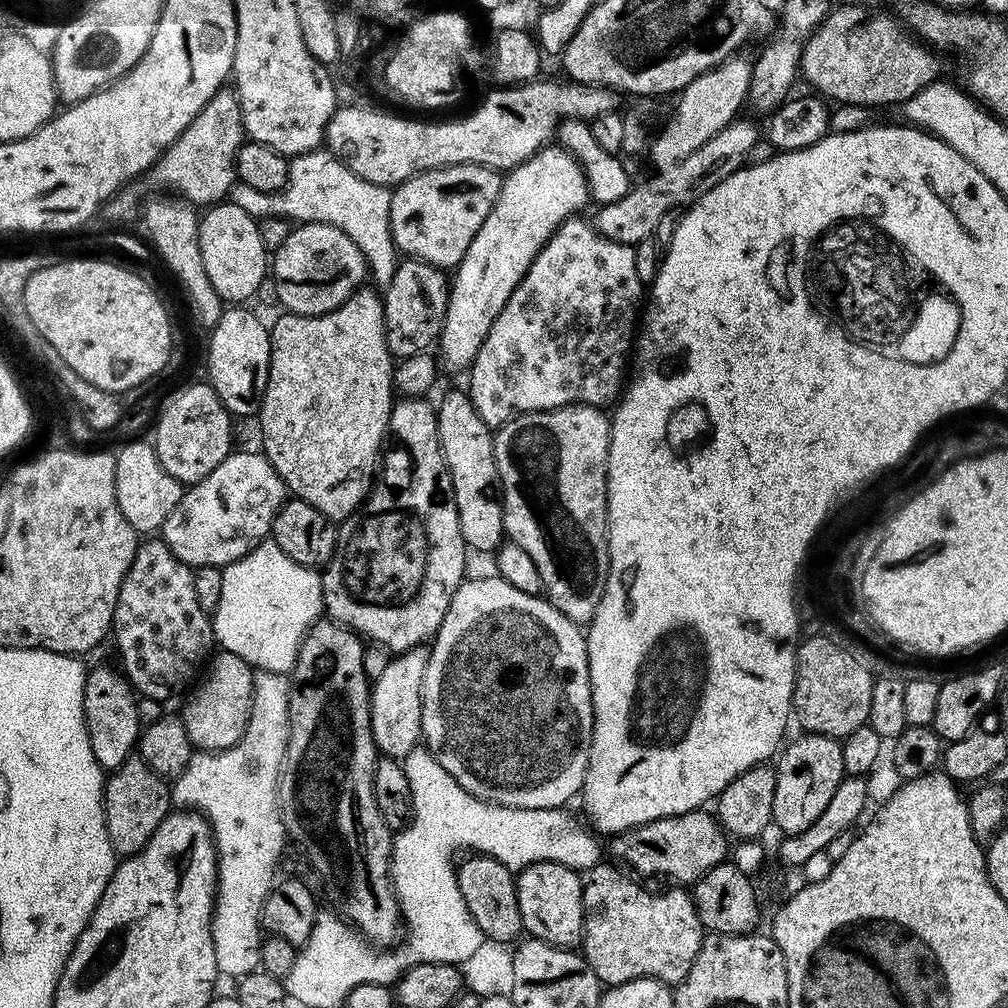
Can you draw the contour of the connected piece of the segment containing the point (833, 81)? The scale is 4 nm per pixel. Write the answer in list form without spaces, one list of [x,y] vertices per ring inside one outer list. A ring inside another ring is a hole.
[[[844,2],[834,7],[804,43],[799,67],[803,78],[805,76],[817,88],[813,89],[821,97],[836,104],[857,104],[869,110],[884,108],[887,104],[907,104],[914,94],[918,94],[918,90],[941,79],[940,71],[944,64],[929,45],[913,36],[895,15],[892,16],[884,12],[871,12],[860,4]]]

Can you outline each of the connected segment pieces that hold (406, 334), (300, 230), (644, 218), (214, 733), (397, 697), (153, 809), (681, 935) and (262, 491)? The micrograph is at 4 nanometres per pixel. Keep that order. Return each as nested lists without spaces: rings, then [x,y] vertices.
[[[411,258],[401,259],[397,263],[390,286],[382,292],[386,346],[393,357],[412,360],[419,352],[426,351],[431,344],[433,347],[439,341],[446,318],[449,287],[450,280],[445,269]]]
[[[305,224],[293,227],[286,242],[270,256],[270,272],[276,275],[276,296],[291,315],[318,318],[346,302],[366,280],[362,250],[342,230],[329,224]]]
[[[737,118],[727,124],[714,138],[710,138],[686,158],[653,171],[650,178],[633,185],[624,197],[601,205],[594,226],[604,237],[623,244],[636,246],[647,237],[649,239],[655,233],[659,219],[668,210],[693,203],[706,189],[713,188],[743,167],[746,153],[753,148],[758,138],[755,124],[744,119]]]
[[[223,650],[217,651],[208,662],[211,667],[203,673],[202,679],[195,685],[196,690],[187,700],[184,710],[180,712],[183,725],[186,726],[187,736],[193,747],[201,751],[220,751],[229,748],[240,740],[245,732],[246,722],[249,720],[249,712],[252,709],[253,682],[255,675],[250,664],[236,654],[230,654]]]
[[[421,646],[391,657],[388,667],[371,681],[370,726],[377,753],[403,758],[421,743],[422,690],[429,649]]]
[[[133,754],[120,768],[111,769],[104,781],[104,825],[117,857],[127,858],[141,852],[172,807],[169,781],[139,755]]]
[[[601,862],[586,873],[584,959],[604,986],[631,980],[659,980],[665,986],[681,984],[690,974],[706,935],[691,895],[680,886],[668,886],[665,892],[647,892],[639,879],[619,870],[624,871],[615,863]]]
[[[234,450],[202,482],[191,485],[181,495],[178,506],[166,518],[162,529],[165,546],[175,554],[183,564],[197,568],[219,568],[241,560],[271,533],[272,523],[278,510],[284,505],[286,489],[278,470],[269,462],[263,451],[240,452]]]

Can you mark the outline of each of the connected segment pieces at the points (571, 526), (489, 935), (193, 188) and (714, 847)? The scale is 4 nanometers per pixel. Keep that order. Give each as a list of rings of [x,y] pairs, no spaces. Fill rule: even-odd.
[[[567,404],[561,408],[551,408],[548,412],[519,413],[497,429],[493,437],[495,446],[495,462],[498,473],[498,484],[502,489],[502,522],[504,535],[511,543],[522,546],[526,554],[530,554],[534,566],[538,566],[538,575],[542,578],[543,595],[549,604],[555,606],[566,618],[576,624],[587,626],[592,623],[596,615],[597,606],[608,581],[609,554],[608,554],[608,442],[612,435],[612,425],[609,417],[601,409],[589,404]]]
[[[468,854],[461,860],[464,861],[456,864],[456,880],[481,935],[488,940],[513,943],[523,933],[513,871],[489,856]]]
[[[221,90],[186,126],[186,130],[146,172],[152,188],[169,188],[169,193],[183,198],[193,206],[220,202],[231,193],[236,179],[236,155],[244,143],[246,133],[240,103],[235,91]]]
[[[708,810],[683,812],[640,824],[611,837],[613,861],[627,866],[633,873],[644,876],[665,876],[668,882],[680,886],[695,885],[714,866],[725,863],[729,841],[720,821]],[[632,868],[633,869],[632,869]],[[636,871],[636,872],[635,872]],[[644,875],[644,876],[643,876]]]

